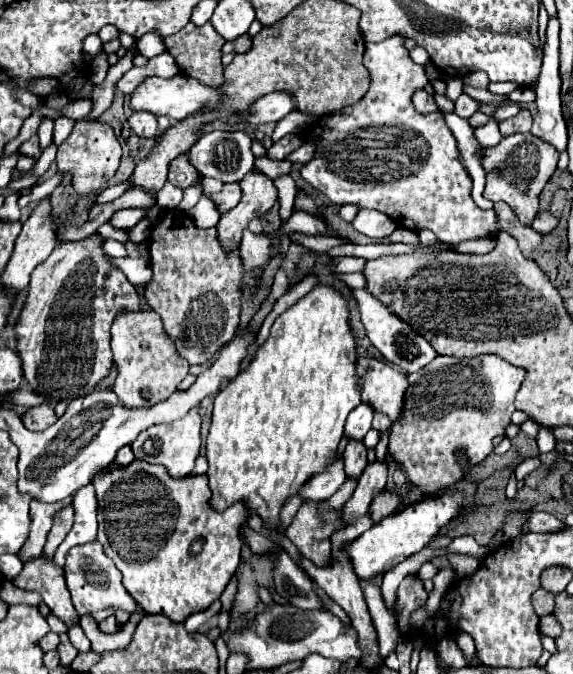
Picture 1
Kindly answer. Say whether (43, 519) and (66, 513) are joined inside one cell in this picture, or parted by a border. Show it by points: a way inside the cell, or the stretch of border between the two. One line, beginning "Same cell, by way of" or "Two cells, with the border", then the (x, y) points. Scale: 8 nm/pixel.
Two cells, with the border (43, 553), (47, 541), (47, 536), (49, 535), (51, 528), (53, 527), (55, 514), (57, 514), (57, 512), (60, 512), (63, 508), (72, 505)

